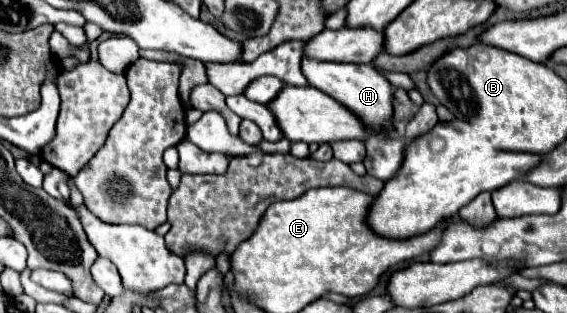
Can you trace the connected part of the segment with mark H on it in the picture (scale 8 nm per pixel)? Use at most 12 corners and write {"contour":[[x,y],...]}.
{"contour":[[303,58],[309,86],[369,134],[397,134],[393,84],[371,64]]}

